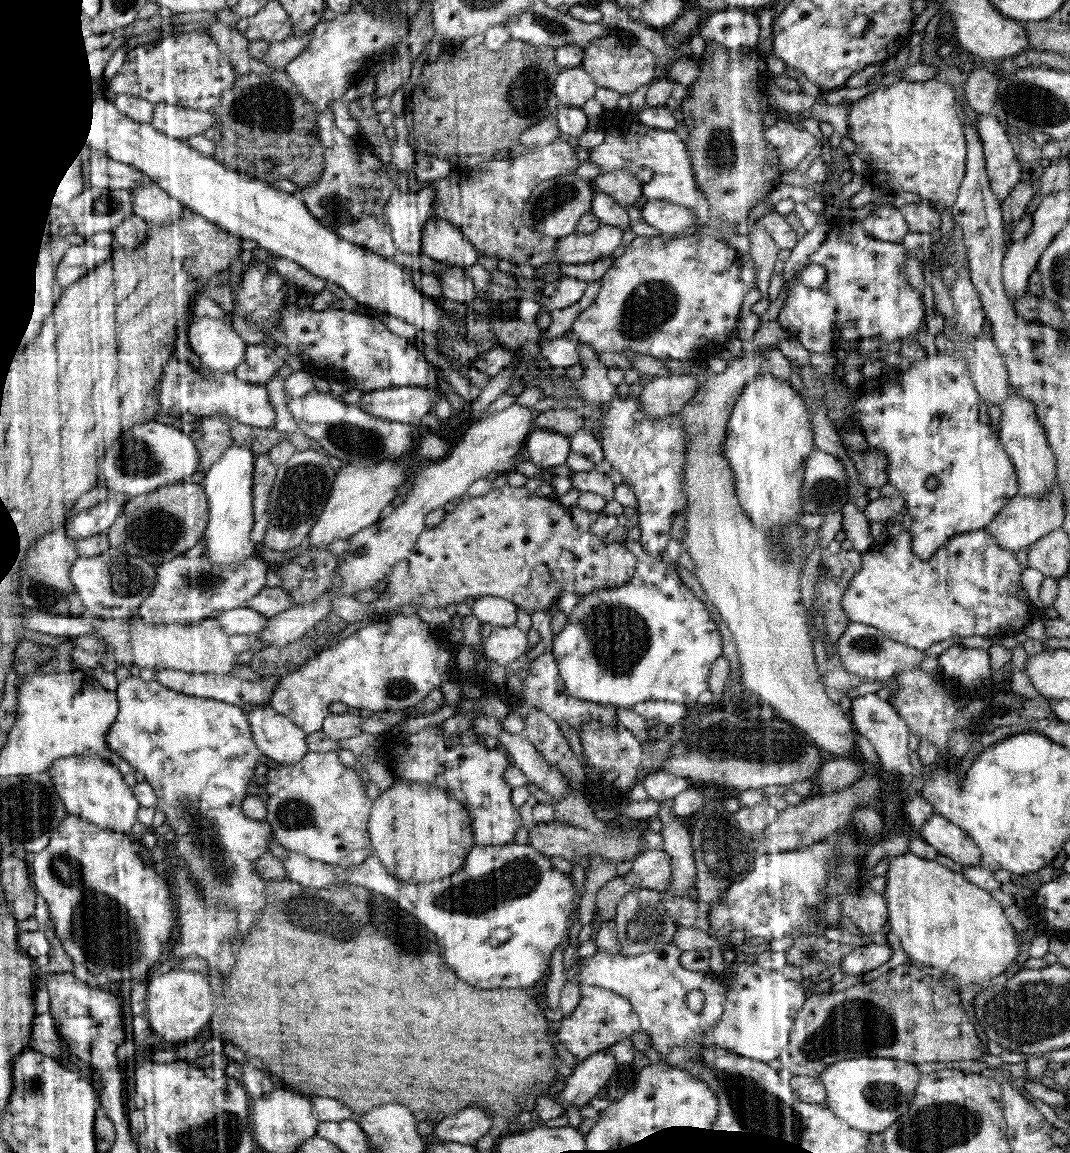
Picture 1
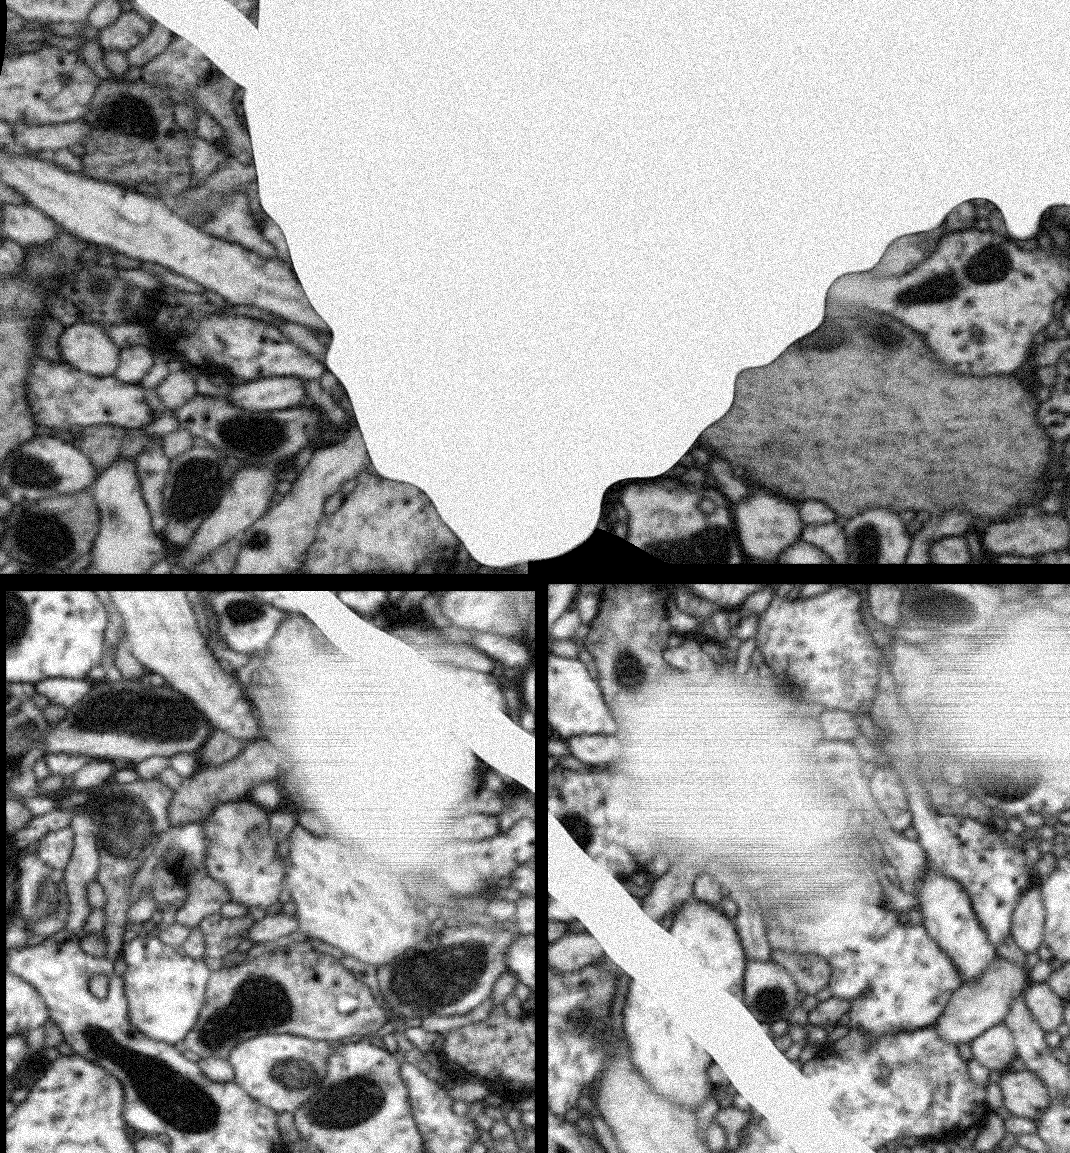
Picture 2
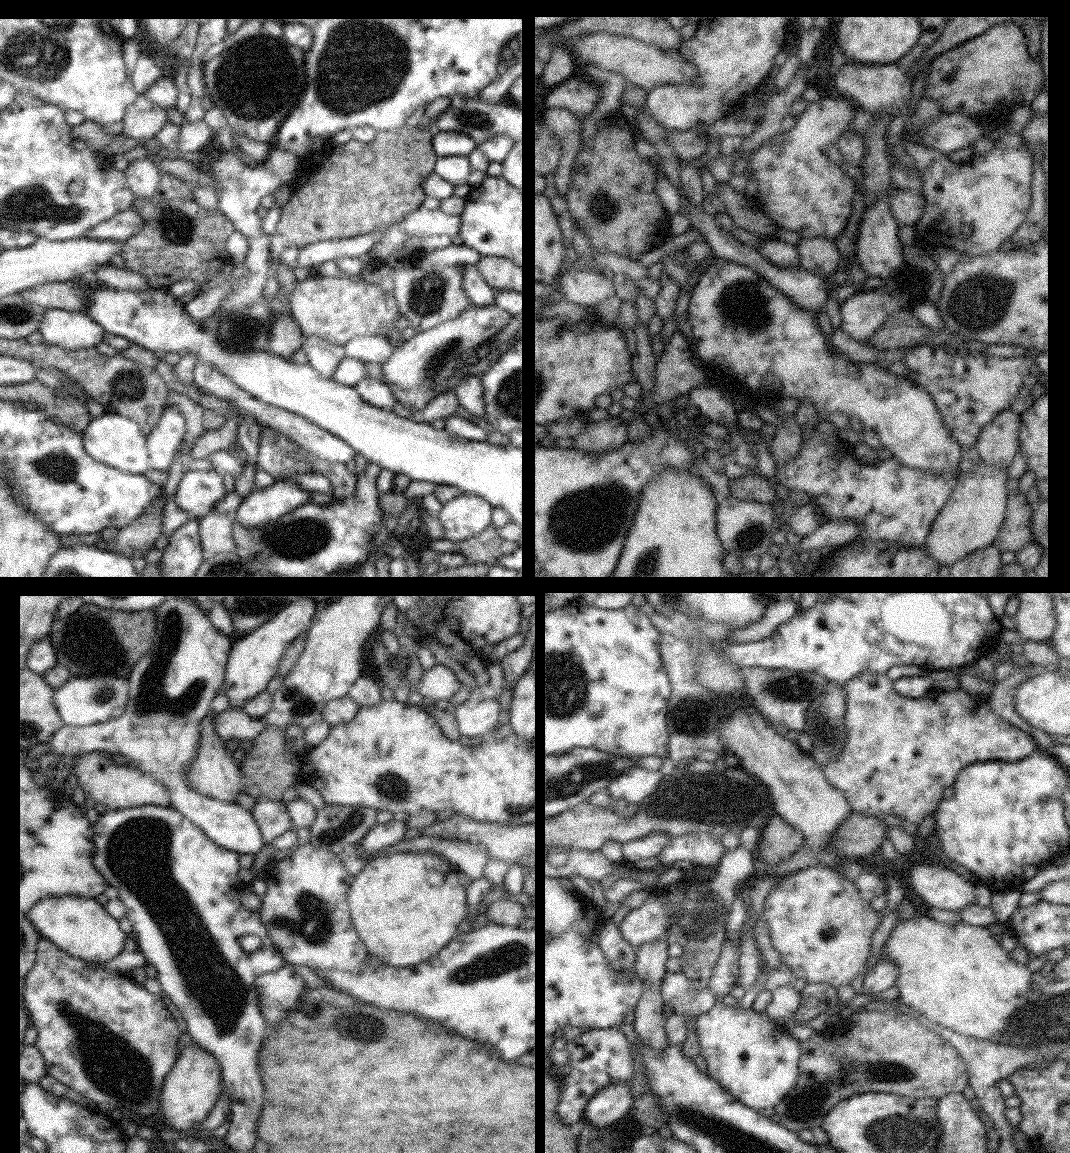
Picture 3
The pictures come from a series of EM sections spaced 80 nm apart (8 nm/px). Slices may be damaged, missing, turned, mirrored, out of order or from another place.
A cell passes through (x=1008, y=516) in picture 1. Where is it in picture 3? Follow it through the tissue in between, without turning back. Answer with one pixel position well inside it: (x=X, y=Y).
(x=972, y=519)

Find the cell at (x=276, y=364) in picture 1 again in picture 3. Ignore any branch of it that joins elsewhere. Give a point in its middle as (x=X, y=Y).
(x=163, y=442)

